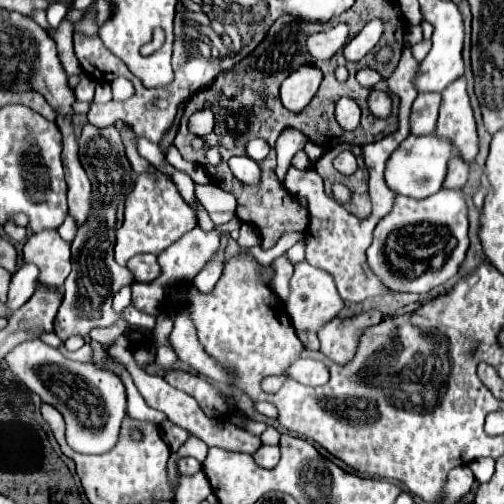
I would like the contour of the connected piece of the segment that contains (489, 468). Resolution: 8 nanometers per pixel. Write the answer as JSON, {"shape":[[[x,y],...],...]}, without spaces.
{"shape":[[[488,459],[472,461],[470,469],[472,469],[478,483],[488,483],[492,479],[492,475],[494,475],[494,461],[488,461]]]}

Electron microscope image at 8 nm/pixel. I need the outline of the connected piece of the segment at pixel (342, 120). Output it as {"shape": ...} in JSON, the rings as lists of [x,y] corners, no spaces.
{"shape":[[[342,97],[336,103],[336,121],[344,129],[356,129],[360,125],[360,107],[358,107],[358,103],[350,97]]]}

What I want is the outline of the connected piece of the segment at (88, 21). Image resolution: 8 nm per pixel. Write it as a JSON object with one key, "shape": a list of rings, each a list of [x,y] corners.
{"shape":[[[88,13],[86,17],[74,26],[74,30],[81,32],[86,35],[86,37],[94,37],[94,35],[98,35],[99,28],[94,17],[95,14]]]}

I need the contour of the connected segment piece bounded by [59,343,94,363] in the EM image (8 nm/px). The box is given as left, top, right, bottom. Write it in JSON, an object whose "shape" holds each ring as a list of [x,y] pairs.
{"shape":[[[86,343],[82,349],[78,351],[68,351],[64,344],[59,348],[63,355],[66,355],[68,359],[74,359],[74,361],[80,361],[80,363],[92,363],[92,355],[94,355],[94,349],[90,347],[90,343]]]}

